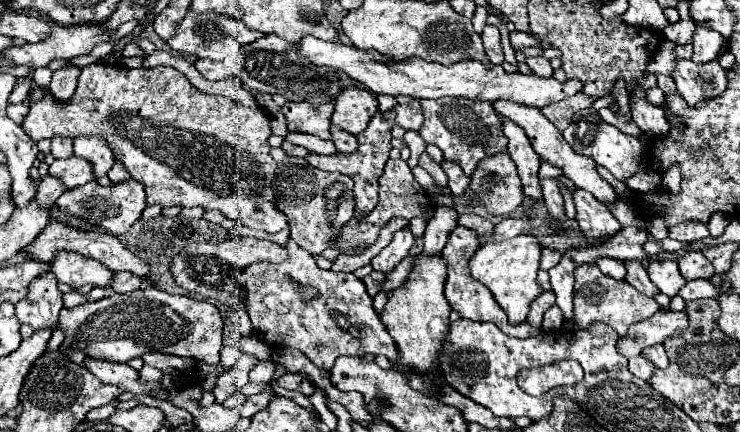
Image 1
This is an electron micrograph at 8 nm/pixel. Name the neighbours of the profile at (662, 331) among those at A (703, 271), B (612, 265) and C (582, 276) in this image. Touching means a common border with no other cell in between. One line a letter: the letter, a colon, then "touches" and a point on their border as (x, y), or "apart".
A: apart
B: apart
C: touches (638, 322)

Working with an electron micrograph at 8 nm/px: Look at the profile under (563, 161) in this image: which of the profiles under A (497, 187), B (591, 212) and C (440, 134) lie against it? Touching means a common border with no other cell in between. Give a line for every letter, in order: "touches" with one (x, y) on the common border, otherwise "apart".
A: apart
B: touches (593, 196)
C: touches (495, 110)

